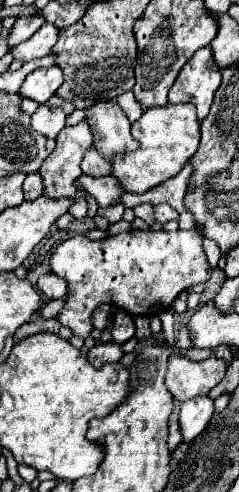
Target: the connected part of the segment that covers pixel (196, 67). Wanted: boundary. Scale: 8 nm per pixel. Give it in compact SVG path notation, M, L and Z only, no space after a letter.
M206 45L196 51L186 63L170 89L168 103L194 103L198 109L198 119L202 121L212 105L214 93L222 83L220 67L214 61L212 47Z

